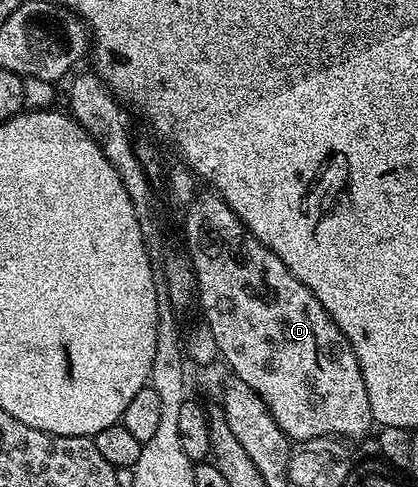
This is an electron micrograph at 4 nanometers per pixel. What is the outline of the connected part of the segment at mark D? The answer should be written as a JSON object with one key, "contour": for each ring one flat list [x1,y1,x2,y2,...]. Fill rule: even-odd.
{"contour":[[206,189,203,195,202,192,195,194,194,198,189,200,184,214,186,214,187,243,184,251,189,256,190,263,194,269,194,277,197,283,196,303,197,306,202,306,202,315,206,318,203,319,205,326,210,328,212,337,218,346,219,356,266,403,285,435,289,436,291,440,301,441,304,439,321,439,323,437,345,437,347,440,350,440,358,439,361,435,368,434,370,427,373,428,375,426,375,421,374,414,371,413,368,405,368,389,364,389,364,377,360,373,358,358,352,349,352,345,344,337,344,333,331,321,330,314,324,309,324,305,320,305,320,301,316,301,316,297,303,283,296,281,296,277,292,277,292,273,284,265,284,261,280,261,280,257,276,257,276,253,269,251,242,224,240,217,236,217,233,209,213,190]]}

